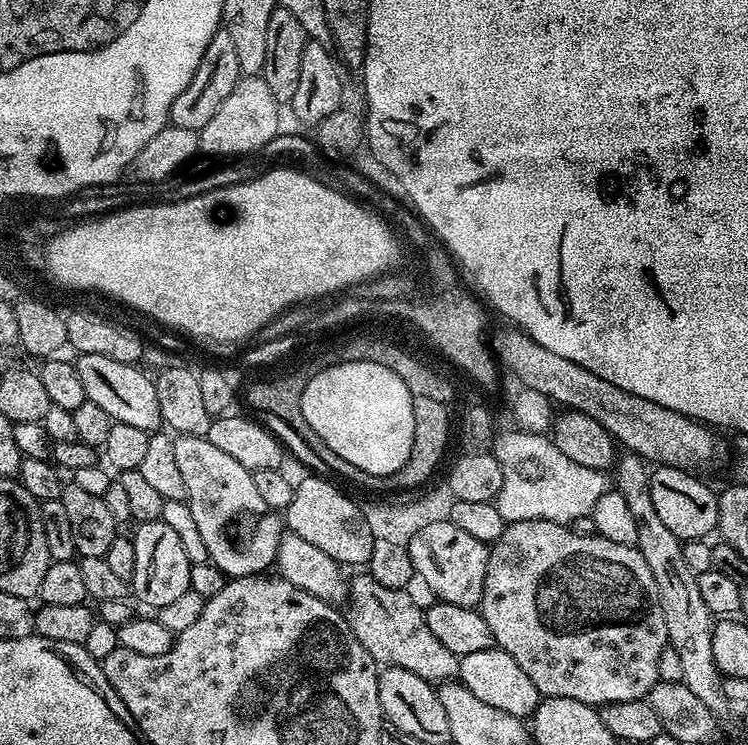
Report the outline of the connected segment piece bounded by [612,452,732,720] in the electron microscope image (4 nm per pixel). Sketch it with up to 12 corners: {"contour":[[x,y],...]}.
{"contour":[[645,461],[612,480],[638,526],[681,683],[718,720],[732,708],[713,660],[714,617],[683,543],[663,525]]}

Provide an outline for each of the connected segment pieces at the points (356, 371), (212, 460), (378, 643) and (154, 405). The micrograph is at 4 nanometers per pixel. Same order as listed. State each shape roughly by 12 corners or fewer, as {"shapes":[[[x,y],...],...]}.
{"shapes":[[[386,366],[310,380],[311,429],[359,471],[408,464],[414,406]],[[174,439],[187,504],[225,577],[275,565],[282,520],[252,473]],[[351,577],[346,619],[380,666],[452,682],[456,656],[411,591]],[[103,354],[74,363],[86,400],[115,423],[161,427],[156,382]]]}

